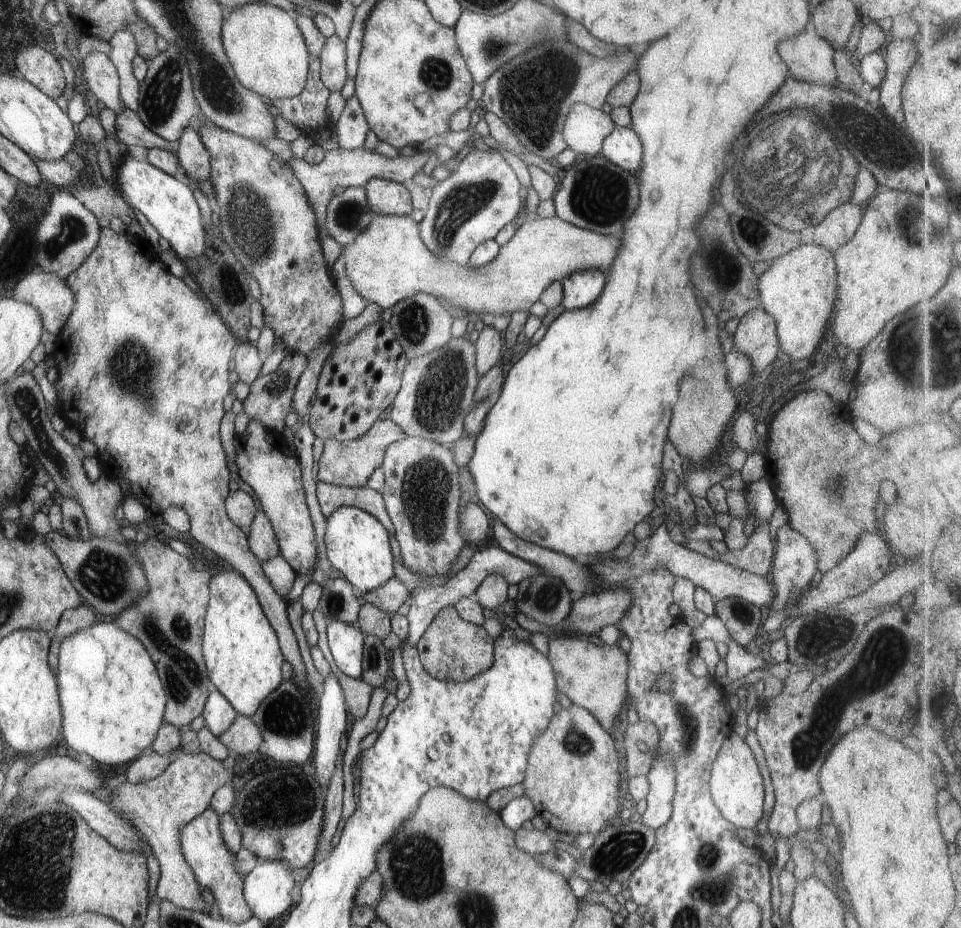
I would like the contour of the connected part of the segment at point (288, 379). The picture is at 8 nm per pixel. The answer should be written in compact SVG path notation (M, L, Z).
M287 352L285 358L273 372L266 376L258 375L249 385L249 394L243 400L243 411L249 419L259 420L265 429L281 433L284 428L284 418L291 411L291 398L295 392L297 380L305 368L305 355L299 352Z

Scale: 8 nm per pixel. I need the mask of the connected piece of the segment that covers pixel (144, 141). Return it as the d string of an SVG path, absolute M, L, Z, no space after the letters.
M124 109L116 114L115 118L115 137L117 142L129 147L137 146L147 150L162 149L174 152L175 144L162 140L159 136L150 132L137 117L136 112Z

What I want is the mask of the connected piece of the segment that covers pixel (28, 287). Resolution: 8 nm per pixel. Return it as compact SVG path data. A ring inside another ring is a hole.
M36 269L15 284L11 297L37 309L43 329L54 337L61 332L75 304L75 298L64 279Z

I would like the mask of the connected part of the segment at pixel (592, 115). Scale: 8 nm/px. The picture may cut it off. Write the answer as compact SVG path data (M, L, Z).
M582 103L573 104L562 129L567 148L585 158L600 154L602 141L610 134L613 122L603 109L593 109Z

